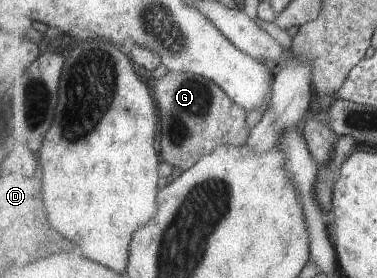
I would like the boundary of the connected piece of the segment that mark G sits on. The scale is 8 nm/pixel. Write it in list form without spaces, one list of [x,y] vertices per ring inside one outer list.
[[[169,71],[154,86],[158,108],[163,116],[161,154],[173,168],[189,170],[218,146],[248,144],[250,132],[247,111],[237,104],[216,82],[195,73]]]

